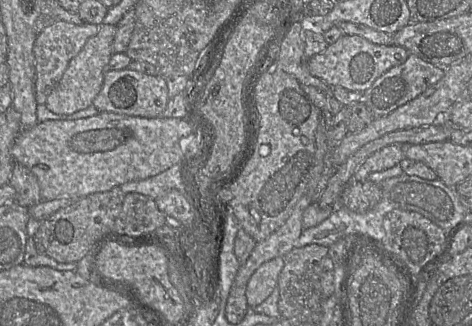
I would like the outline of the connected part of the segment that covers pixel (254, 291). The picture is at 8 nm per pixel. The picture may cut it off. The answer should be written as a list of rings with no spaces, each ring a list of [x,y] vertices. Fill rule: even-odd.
[[[276,257],[263,263],[250,277],[246,287],[249,307],[264,302],[278,286],[278,278],[284,267],[284,258]]]

